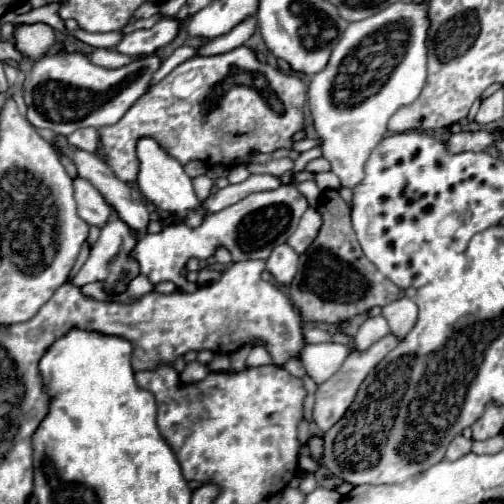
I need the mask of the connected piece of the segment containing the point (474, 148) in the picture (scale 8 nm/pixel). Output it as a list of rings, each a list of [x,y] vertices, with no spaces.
[[[485,130],[457,132],[447,138],[447,148],[451,148],[451,152],[483,152],[497,138],[501,138],[501,134],[493,134]]]

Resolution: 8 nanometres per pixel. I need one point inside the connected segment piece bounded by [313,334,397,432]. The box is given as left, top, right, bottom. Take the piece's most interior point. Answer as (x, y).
(334, 396)

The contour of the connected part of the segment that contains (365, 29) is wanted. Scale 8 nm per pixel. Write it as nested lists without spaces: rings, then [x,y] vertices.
[[[391,4],[383,12],[369,16],[361,22],[351,22],[343,32],[343,38],[331,52],[327,66],[311,78],[309,84],[309,108],[315,120],[315,130],[323,140],[323,158],[331,162],[331,172],[339,176],[341,186],[355,188],[363,180],[363,168],[371,150],[387,136],[387,122],[397,108],[411,104],[421,94],[427,76],[427,4]]]

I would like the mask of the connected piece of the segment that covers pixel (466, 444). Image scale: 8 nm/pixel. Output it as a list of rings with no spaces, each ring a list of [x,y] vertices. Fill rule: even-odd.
[[[459,434],[459,436],[455,436],[455,440],[449,444],[445,458],[447,458],[447,460],[457,460],[457,458],[469,454],[469,452],[471,452],[471,440],[467,440],[463,434]]]

